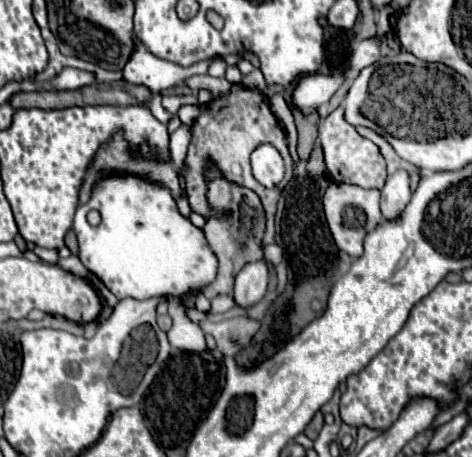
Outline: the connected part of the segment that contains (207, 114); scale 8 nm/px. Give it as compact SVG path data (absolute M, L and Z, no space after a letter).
M234 84L232 90L228 92L226 98L216 98L212 100L208 106L202 108L202 114L198 116L198 120L192 126L192 142L188 146L188 156L186 156L186 190L188 190L188 198L190 198L190 206L200 212L204 218L210 214L210 208L206 204L206 184L204 184L204 172L202 166L206 162L206 158L214 158L220 166L220 170L224 172L224 176L232 182L240 182L242 186L254 190L266 210L266 218L268 218L268 226L266 226L266 234L264 234L264 244L274 242L274 214L276 214L276 204L280 198L280 190L268 190L264 186L260 186L256 182L256 178L252 176L252 168L250 168L250 152L254 150L254 146L258 146L260 142L270 142L274 144L282 158L286 160L286 180L292 176L292 160L288 154L288 144L286 144L286 134L280 128L276 116L270 110L270 104L266 100L266 96L258 90L250 90L242 84Z

